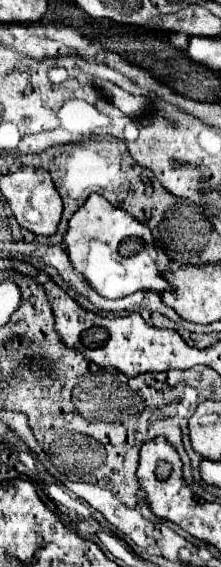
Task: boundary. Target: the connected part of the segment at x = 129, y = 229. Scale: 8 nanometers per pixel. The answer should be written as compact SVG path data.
M90 195L72 215L64 235L64 245L74 269L106 299L120 299L140 289L152 289L158 293L170 289L168 281L162 277L168 269L168 257L156 245L150 229L126 211L108 203L102 195Z

